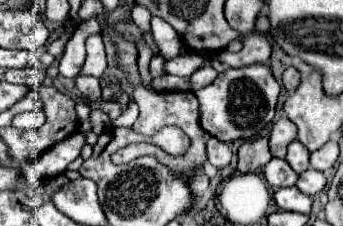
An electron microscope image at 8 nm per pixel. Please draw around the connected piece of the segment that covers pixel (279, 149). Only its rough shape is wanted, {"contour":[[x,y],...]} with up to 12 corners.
{"contour":[[280,117],[270,133],[270,153],[286,157],[296,127]]}

